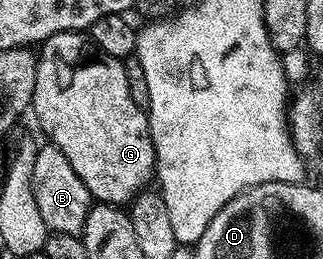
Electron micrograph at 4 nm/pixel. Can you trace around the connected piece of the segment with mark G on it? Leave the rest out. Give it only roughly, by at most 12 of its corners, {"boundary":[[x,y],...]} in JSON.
{"boundary":[[83,32],[37,52],[31,108],[100,204],[152,183],[147,113]]}

